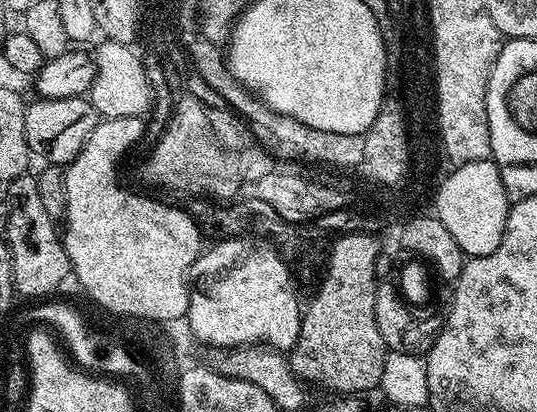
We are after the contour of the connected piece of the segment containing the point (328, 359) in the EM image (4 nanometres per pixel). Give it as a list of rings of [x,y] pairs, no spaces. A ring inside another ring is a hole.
[[[363,237],[343,240],[343,243],[335,248],[330,279],[327,280],[315,307],[310,307],[309,313],[304,314],[299,327],[302,340],[289,352],[292,372],[308,385],[320,384],[331,392],[343,392],[339,394],[355,394],[351,392],[367,392],[370,388],[379,388],[381,374],[385,370],[385,358],[389,351],[381,338],[381,330],[377,330],[377,317],[373,314],[373,298],[377,287],[374,262],[380,251],[381,244],[378,239],[368,240]]]

